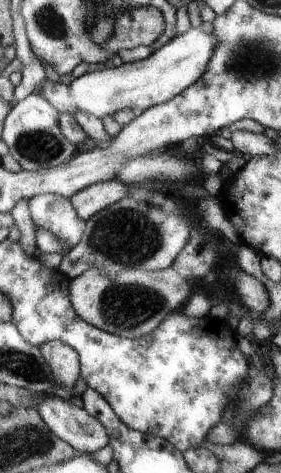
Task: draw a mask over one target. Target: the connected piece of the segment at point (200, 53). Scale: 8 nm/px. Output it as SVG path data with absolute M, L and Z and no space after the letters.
M191 27L186 33L174 37L144 60L123 62L118 67L87 73L75 78L68 85L46 78L38 84L39 93L59 114L73 115L75 112L84 111L102 119L124 109L145 111L173 99L194 84L206 70L216 43L217 39L213 34L203 32L200 27Z

